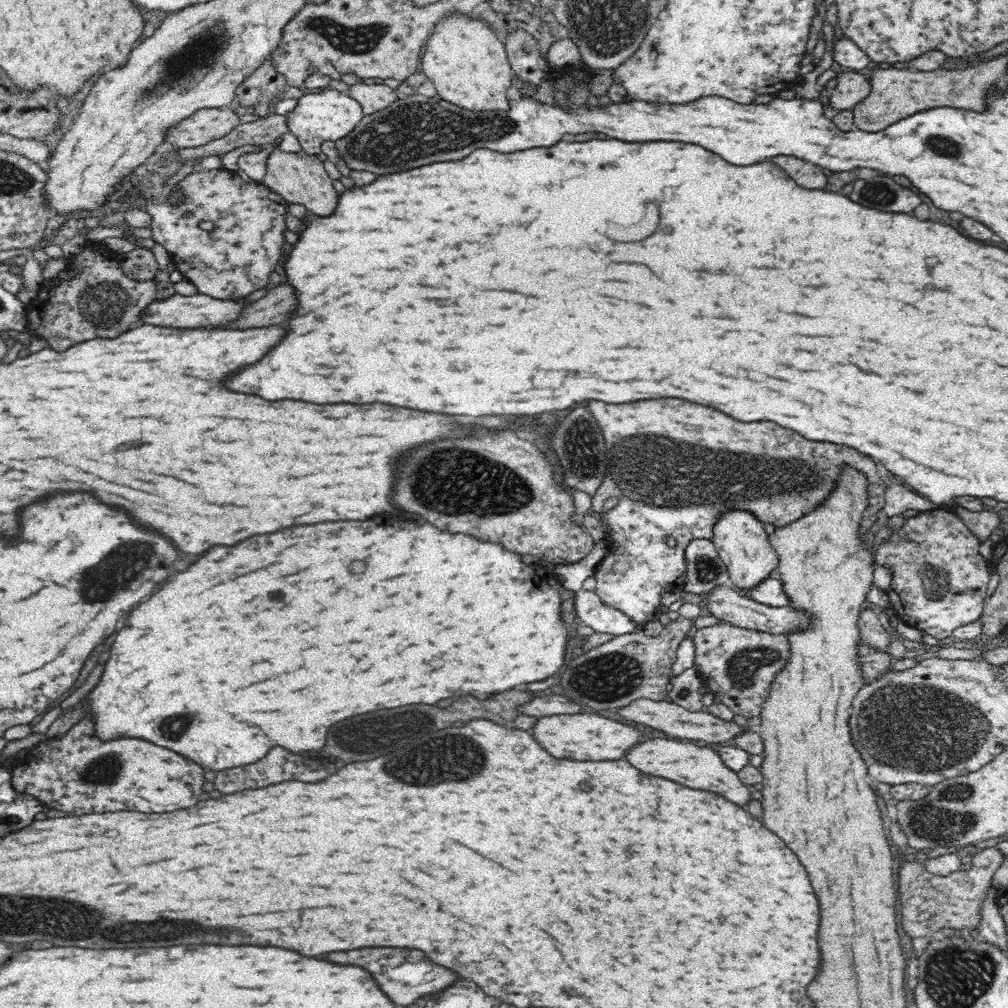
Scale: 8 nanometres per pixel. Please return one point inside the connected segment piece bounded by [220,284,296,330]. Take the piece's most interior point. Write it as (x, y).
(271, 309)

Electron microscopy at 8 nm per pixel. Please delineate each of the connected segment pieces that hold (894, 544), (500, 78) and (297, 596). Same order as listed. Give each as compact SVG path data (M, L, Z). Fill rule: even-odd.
M942 507L918 512L904 524L885 537L876 546L875 565L887 568L891 573L890 587L886 594L896 620L916 628L938 641L948 638L960 626L976 622L982 617L984 599L991 579L989 562L978 553L980 541L962 523L952 508Z
M467 15L446 17L428 37L426 51L422 56L422 70L429 78L440 99L469 111L507 111L510 108L506 97L513 82L513 72L505 51L505 43L484 22L474 21Z
M382 514L378 520L366 520L366 522L326 522L326 524L312 524L312 526L296 526L296 528L288 528L288 530L280 530L274 534L266 534L266 536L252 536L236 546L216 546L210 548L206 556L202 556L196 564L192 564L186 572L176 574L174 580L170 580L168 584L164 584L156 594L150 596L150 600L142 602L136 610L130 612L126 624L122 626L122 630L116 634L114 646L110 650L110 658L104 666L104 674L102 678L98 678L98 684L94 686L94 690L90 690L82 700L79 706L83 708L85 713L84 719L92 719L94 723L95 736L102 742L114 740L114 738L142 738L148 742L154 742L158 746L170 748L174 752L186 757L202 768L210 768L212 771L223 771L224 768L236 768L242 764L252 764L260 758L264 758L268 754L270 748L274 748L276 744L300 754L306 750L320 750L324 748L326 742L326 734L328 734L328 726L334 726L336 722L350 718L354 714L366 714L366 712L376 712L382 708L396 708L396 706L406 706L406 704L436 704L442 698L450 698L450 696L464 696L464 694L472 694L476 698L488 698L496 692L504 692L510 690L518 684L530 684L530 682L538 682L544 680L550 674L556 674L558 668L564 664L564 652L566 652L566 642L568 642L568 632L560 620L560 584L556 582L556 578L552 578L552 572L542 572L542 568L532 568L524 562L520 562L520 556L514 552L504 550L500 544L492 544L492 542L480 542L472 536L464 536L464 534L448 534L448 532L440 532L438 528L434 528L432 524L424 524L424 526L416 526L404 520L404 516L392 516L392 514ZM352 562L364 562L366 570L364 574L352 574L350 564Z

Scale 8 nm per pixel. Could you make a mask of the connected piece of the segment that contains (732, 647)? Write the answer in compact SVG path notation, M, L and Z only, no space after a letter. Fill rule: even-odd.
M726 621L698 629L694 641L694 668L702 678L702 685L713 694L715 702L722 702L734 713L746 719L759 716L764 698L770 692L772 678L787 664L788 640L784 634L775 634L740 628Z

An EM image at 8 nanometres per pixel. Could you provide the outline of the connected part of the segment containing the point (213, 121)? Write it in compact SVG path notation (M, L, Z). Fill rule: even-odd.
M232 106L202 109L170 127L164 141L176 150L195 148L230 135L239 125L240 120L232 111Z

